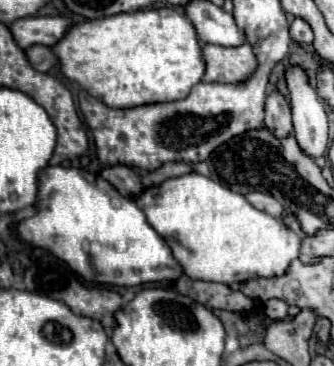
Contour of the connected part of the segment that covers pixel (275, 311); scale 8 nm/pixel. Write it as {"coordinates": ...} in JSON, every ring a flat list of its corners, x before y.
{"coordinates":[[271,298,271,300,267,300,263,304,263,314,269,320,285,320,287,318,287,310,289,310,289,306,283,300,277,300,277,298]]}

